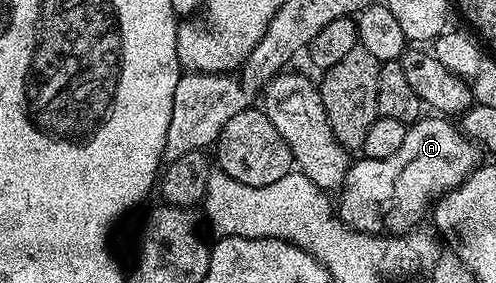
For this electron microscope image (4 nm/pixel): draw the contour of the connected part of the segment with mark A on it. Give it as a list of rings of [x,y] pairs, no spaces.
[[[427,115],[406,128],[403,146],[387,159],[359,158],[350,166],[337,210],[346,224],[373,234],[401,235],[440,196],[459,186],[480,164],[480,148],[448,118]]]

